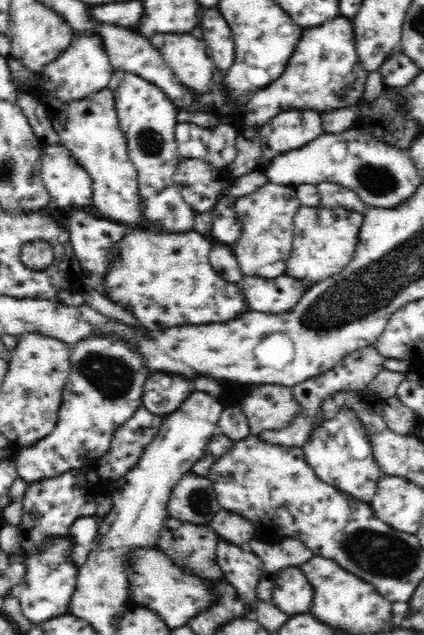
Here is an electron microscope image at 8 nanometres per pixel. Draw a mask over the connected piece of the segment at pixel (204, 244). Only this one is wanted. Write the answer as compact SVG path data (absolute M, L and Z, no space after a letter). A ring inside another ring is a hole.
M147 231L128 233L108 253L108 269L104 273L102 295L125 311L129 311L138 323L152 332L182 325L231 321L247 310L244 296L240 285L231 284L214 271L213 265L209 262L213 245L214 242L208 236L197 231L164 232L164 235L153 235Z

